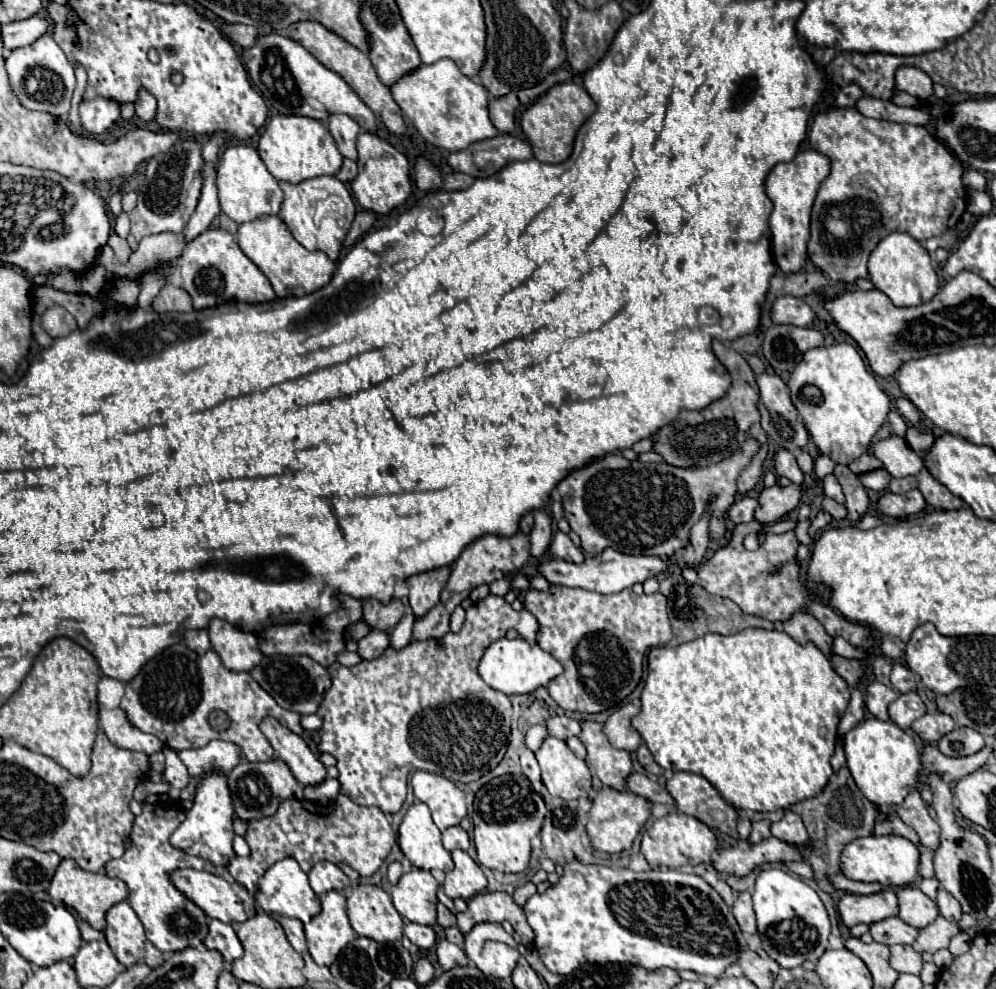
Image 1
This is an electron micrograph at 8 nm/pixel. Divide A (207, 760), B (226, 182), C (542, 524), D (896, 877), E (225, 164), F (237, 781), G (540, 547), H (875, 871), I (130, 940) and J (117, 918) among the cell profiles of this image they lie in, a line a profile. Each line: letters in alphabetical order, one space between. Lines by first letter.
A
B E
C G
D H
F
I J

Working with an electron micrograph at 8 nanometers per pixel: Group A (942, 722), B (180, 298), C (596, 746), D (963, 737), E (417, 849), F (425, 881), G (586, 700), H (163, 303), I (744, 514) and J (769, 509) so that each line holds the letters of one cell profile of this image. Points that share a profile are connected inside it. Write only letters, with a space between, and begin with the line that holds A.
A
B H
C
D
E
F
G
I
J

